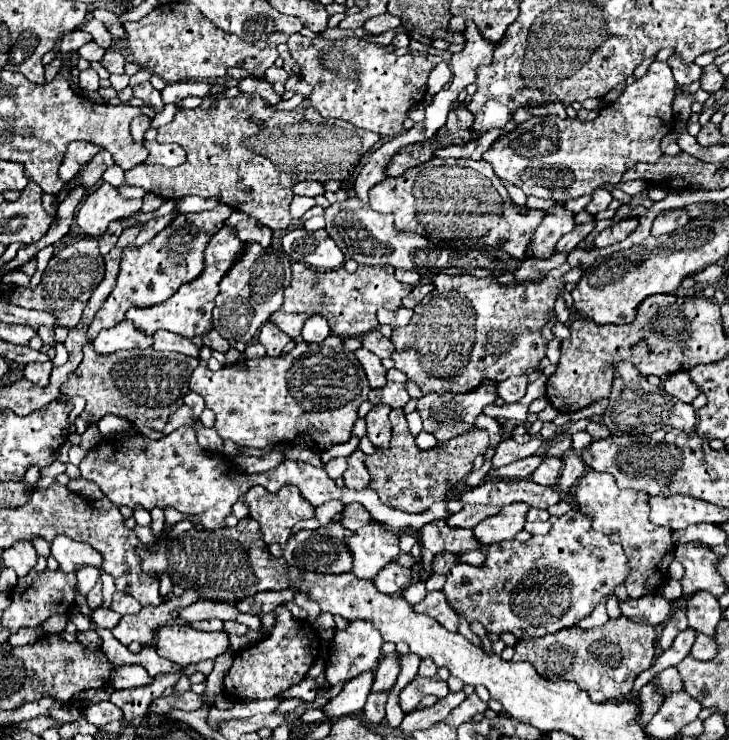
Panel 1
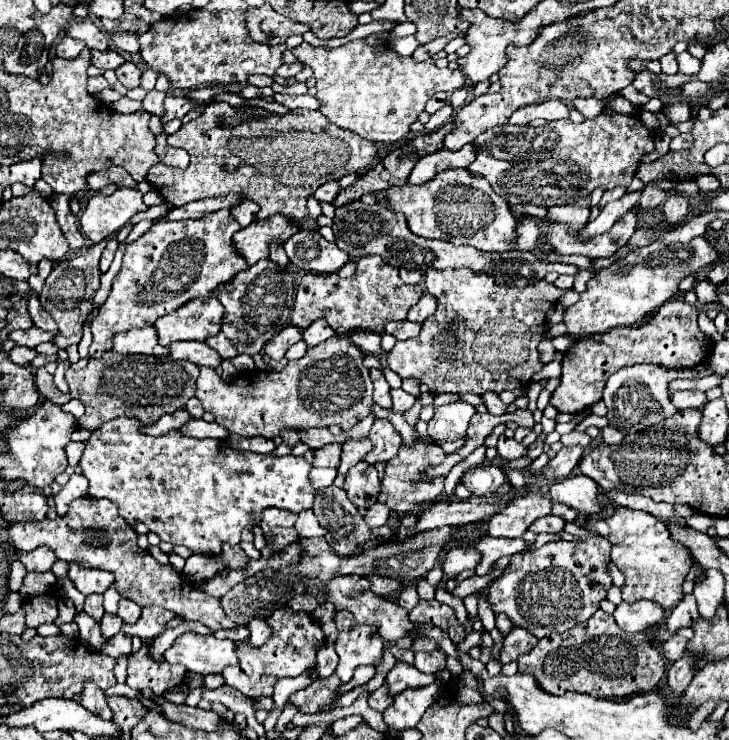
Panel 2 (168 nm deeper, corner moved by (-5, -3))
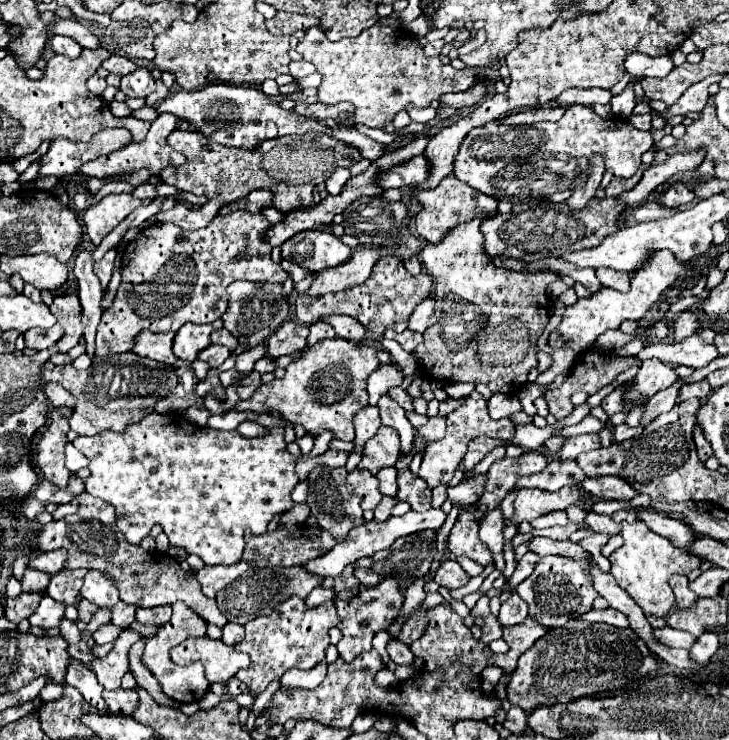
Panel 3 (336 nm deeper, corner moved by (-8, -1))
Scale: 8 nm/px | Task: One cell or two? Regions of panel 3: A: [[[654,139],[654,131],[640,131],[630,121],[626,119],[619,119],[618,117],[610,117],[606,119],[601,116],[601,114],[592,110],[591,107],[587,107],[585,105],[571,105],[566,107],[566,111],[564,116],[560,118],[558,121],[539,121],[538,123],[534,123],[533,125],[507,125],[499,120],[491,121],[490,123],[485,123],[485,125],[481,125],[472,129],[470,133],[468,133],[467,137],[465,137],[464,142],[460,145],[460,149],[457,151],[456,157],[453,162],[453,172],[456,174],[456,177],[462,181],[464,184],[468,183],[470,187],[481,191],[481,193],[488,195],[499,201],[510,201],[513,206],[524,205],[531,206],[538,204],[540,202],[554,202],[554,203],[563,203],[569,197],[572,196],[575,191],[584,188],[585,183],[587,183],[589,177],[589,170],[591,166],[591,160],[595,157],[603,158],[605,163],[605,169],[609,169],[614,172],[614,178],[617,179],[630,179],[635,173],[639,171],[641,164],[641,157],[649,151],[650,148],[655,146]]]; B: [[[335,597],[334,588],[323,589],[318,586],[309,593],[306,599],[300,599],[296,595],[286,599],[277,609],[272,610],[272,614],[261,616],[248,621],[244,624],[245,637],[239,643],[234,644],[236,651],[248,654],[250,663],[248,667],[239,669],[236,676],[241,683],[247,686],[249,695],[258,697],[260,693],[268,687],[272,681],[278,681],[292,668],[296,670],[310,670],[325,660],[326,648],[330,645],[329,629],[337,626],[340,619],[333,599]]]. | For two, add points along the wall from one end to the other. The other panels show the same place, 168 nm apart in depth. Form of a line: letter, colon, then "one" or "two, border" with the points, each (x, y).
A: one
B: two, border (305, 600), (304, 602), (309, 607), (320, 604), (325, 600), (332, 601)

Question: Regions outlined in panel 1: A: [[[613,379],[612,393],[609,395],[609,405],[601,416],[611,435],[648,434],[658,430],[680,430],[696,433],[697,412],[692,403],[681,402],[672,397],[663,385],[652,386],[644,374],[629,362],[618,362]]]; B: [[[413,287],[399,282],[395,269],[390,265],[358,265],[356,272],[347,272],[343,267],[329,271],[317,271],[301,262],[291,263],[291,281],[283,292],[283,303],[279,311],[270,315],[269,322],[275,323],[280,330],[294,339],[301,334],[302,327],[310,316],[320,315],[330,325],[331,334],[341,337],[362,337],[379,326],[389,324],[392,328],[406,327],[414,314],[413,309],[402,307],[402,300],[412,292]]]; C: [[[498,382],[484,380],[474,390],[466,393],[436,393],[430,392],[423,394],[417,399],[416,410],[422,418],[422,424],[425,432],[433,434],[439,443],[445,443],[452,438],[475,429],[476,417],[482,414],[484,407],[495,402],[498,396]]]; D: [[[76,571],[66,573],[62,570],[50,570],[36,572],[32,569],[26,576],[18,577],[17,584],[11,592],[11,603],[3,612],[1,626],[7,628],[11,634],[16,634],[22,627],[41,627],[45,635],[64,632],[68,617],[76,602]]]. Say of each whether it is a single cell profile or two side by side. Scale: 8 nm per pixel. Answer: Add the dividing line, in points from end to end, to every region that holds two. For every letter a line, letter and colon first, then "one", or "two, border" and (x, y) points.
A: one
B: two, border (401, 307), (397, 309), (381, 308), (376, 313), (377, 322), (380, 325)
C: one
D: two, border (68, 615), (55, 613), (45, 620), (41, 626)

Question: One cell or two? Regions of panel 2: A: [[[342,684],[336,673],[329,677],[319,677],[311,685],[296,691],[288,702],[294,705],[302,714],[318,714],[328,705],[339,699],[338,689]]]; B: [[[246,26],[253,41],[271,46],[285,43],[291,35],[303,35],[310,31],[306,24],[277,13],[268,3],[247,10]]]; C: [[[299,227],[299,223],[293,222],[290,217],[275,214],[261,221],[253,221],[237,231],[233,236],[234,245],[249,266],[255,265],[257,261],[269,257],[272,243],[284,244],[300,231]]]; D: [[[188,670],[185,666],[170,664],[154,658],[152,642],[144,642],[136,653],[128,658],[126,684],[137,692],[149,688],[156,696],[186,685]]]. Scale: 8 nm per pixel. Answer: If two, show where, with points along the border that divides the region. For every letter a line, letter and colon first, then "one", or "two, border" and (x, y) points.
A: one
B: one
C: one
D: one

